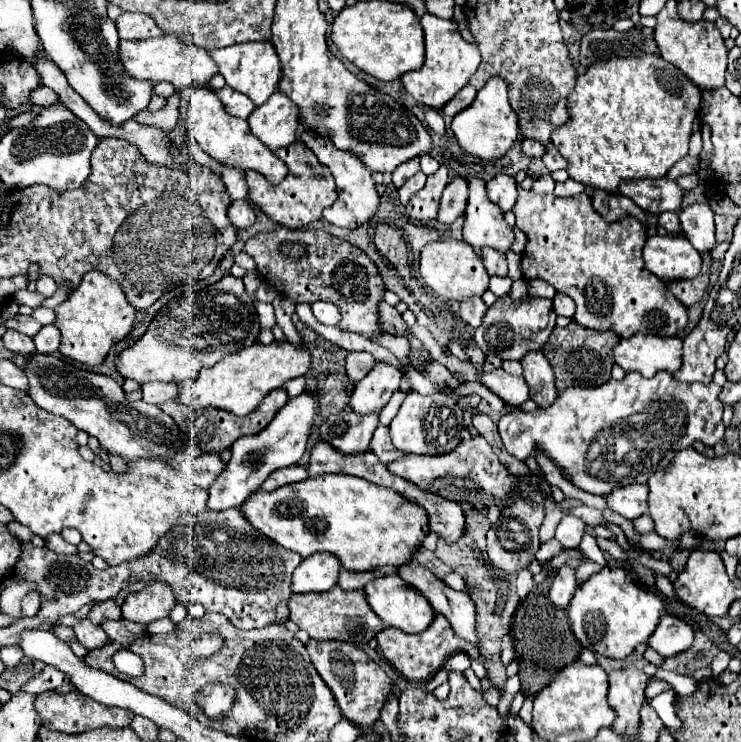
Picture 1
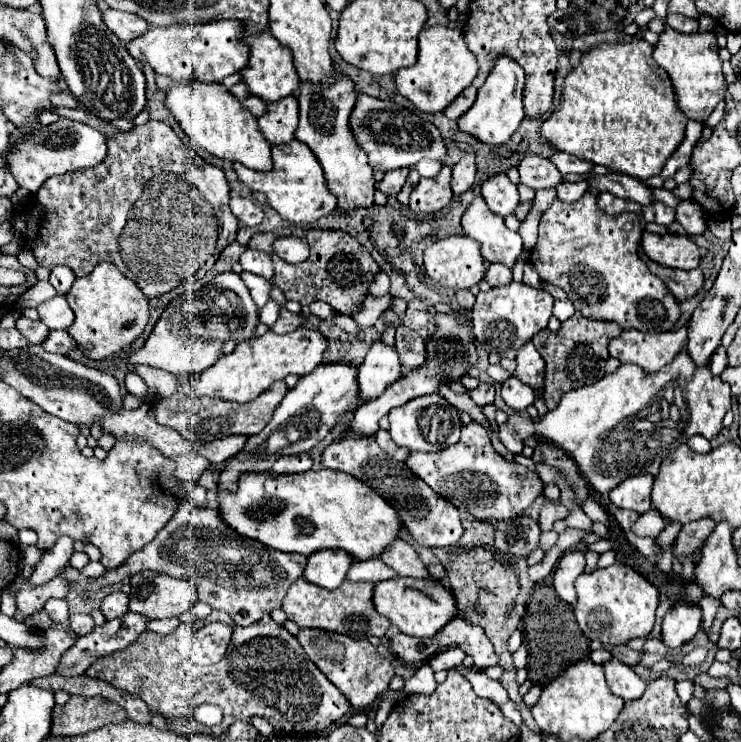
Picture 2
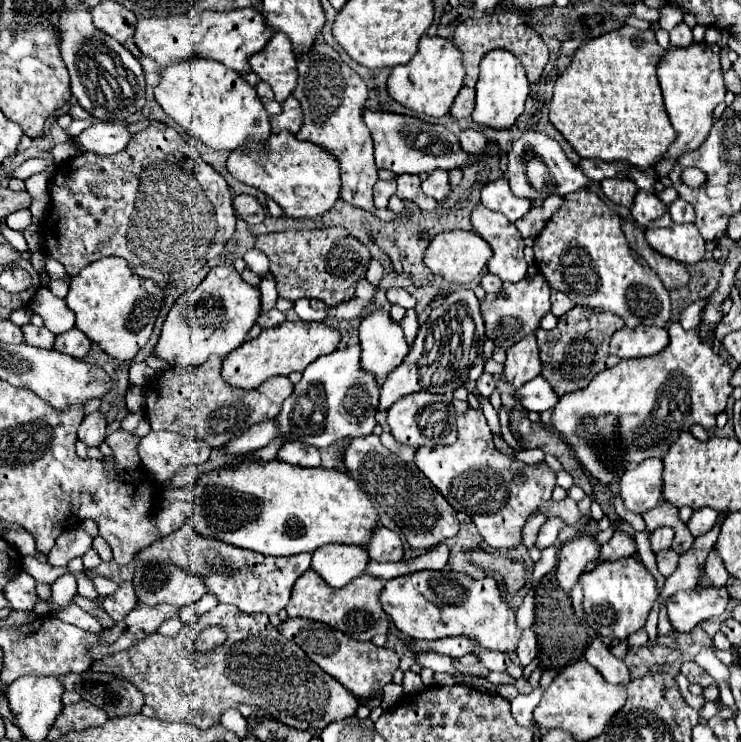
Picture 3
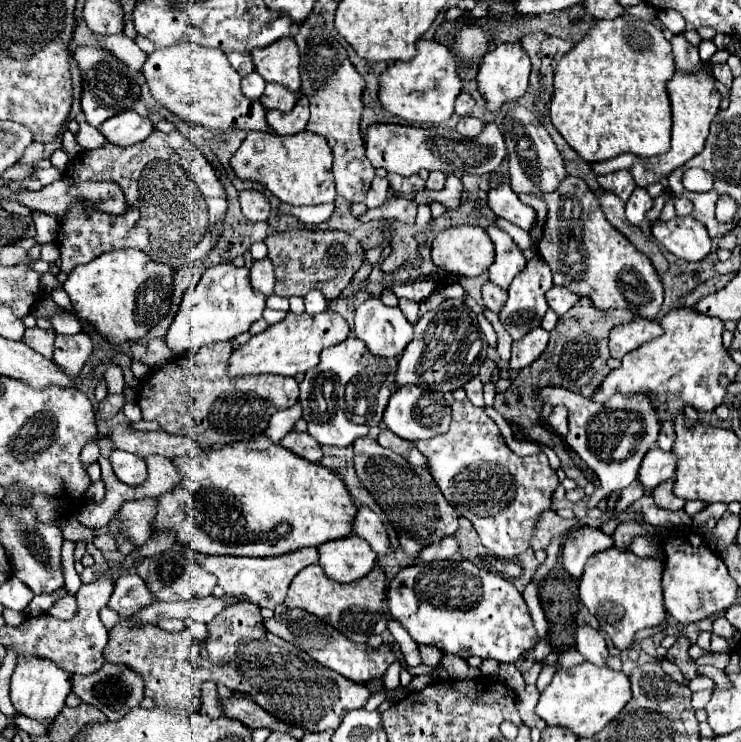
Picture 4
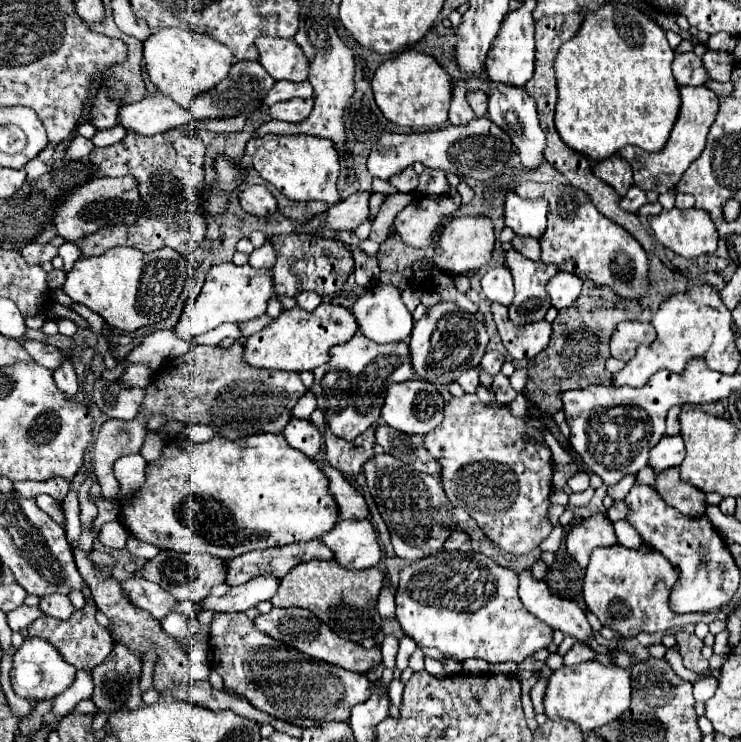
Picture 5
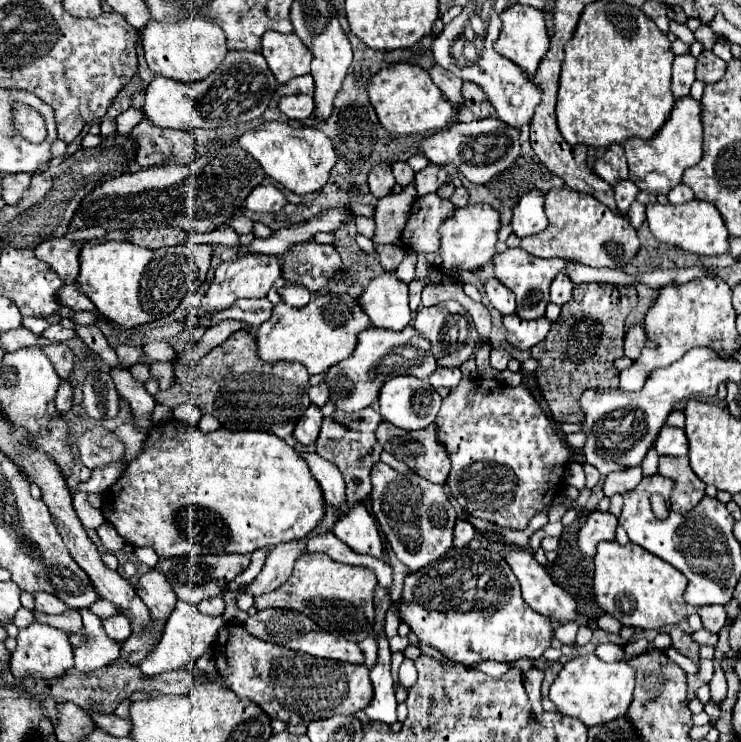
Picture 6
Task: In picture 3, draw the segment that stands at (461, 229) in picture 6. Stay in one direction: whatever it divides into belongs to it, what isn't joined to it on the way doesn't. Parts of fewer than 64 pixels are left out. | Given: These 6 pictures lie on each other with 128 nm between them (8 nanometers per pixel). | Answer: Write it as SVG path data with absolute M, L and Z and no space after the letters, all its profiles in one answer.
M454 230L454 232L442 232L438 234L424 252L424 264L430 268L432 274L444 278L452 284L472 284L478 280L482 270L486 268L488 258L492 256L492 250L488 248L486 240L480 240L474 232Z

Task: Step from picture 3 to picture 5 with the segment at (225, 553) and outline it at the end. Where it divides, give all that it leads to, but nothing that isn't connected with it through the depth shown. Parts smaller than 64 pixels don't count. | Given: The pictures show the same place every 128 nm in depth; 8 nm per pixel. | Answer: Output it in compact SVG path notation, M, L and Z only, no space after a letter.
M310 540L308 544L290 544L288 548L268 548L260 552L248 552L244 556L224 560L226 568L226 584L240 586L260 574L272 574L282 580L294 566L308 560L330 560L332 552L328 552L322 540Z

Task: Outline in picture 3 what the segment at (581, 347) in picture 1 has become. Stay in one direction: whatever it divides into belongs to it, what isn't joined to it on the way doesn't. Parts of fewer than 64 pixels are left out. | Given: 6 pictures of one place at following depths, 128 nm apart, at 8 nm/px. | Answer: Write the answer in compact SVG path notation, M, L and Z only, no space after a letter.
M574 306L570 312L558 318L558 326L554 330L536 330L536 340L542 358L542 376L550 382L552 390L558 396L574 392L576 388L584 388L590 380L606 368L608 344L616 330L624 326L620 316L598 314L582 306Z

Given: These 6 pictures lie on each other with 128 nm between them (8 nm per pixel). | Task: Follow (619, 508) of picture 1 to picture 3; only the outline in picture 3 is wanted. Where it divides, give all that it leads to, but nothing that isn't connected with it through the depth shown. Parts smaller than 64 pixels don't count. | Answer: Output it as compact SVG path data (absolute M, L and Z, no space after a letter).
M644 460L644 464L638 464L636 468L628 468L628 472L624 472L624 476L618 482L620 484L618 494L628 510L644 514L660 504L660 464L662 460Z

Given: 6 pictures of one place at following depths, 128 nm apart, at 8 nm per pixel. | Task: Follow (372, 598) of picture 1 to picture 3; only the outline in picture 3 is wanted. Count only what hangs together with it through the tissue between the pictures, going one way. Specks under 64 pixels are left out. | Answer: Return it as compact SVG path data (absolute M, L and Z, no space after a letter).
M442 570L442 572L414 572L408 576L392 578L380 592L380 604L392 618L394 626L408 638L438 640L444 636L466 634L472 640L496 650L514 650L522 632L516 624L516 614L508 608L500 596L498 582L490 576L474 580L466 574Z

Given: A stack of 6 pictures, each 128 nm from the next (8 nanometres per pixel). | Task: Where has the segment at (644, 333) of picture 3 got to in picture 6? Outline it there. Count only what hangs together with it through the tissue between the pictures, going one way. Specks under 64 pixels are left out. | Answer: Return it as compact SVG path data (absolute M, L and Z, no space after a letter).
M638 325L632 326L632 328L626 332L626 336L624 336L624 354L626 354L628 358L636 360L636 358L640 356L640 350L642 350L644 342L646 342L645 347L653 347L653 342L649 338L646 338L644 330Z

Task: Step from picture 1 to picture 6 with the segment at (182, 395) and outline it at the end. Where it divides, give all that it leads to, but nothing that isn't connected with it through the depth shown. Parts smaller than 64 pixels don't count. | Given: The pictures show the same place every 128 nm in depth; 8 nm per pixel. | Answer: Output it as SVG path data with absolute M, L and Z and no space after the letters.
M348 294L316 296L304 308L292 308L284 302L274 306L274 314L256 330L258 356L268 362L300 362L308 374L324 374L332 364L348 358L356 348L356 336L368 328L368 316L364 316L356 298Z

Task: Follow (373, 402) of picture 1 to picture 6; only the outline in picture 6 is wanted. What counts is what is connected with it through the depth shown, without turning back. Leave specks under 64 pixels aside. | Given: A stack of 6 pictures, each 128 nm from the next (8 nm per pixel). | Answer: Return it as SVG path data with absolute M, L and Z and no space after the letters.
M394 272L376 276L362 292L358 302L374 328L400 332L410 324L408 286L400 282Z

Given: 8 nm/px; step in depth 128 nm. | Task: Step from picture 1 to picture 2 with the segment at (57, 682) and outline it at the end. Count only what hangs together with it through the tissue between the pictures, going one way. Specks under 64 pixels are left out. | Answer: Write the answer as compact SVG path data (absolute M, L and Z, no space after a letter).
M128 612L122 618L114 618L104 626L96 626L96 630L88 636L76 640L68 652L64 652L56 674L60 676L80 676L86 668L98 660L100 656L108 656L120 648L126 648L130 642L146 630L148 620L144 616L136 616L136 612Z

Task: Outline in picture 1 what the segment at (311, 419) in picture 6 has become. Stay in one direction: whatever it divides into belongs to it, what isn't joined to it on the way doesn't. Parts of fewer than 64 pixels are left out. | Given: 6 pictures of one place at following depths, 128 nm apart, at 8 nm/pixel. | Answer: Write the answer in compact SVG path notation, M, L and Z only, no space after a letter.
M288 466L288 468L282 468L282 470L272 472L272 476L268 476L268 480L262 484L262 490L272 492L272 490L276 490L280 486L302 482L306 478L308 478L308 474L306 474L306 468L304 466Z

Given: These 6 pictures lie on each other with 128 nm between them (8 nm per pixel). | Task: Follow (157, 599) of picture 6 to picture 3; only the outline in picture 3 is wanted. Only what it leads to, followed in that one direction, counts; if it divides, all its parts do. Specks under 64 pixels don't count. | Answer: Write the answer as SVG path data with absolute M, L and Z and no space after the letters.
M122 582L114 594L104 596L104 610L114 622L124 620L132 612L132 608L136 608L136 596L132 592L132 582Z

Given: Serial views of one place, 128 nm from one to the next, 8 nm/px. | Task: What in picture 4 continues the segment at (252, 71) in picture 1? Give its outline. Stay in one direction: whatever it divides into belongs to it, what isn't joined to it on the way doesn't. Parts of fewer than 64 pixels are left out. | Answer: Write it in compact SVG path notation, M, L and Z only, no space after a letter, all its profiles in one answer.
M290 36L272 42L266 48L252 50L256 72L266 80L296 92L300 86L300 52Z

